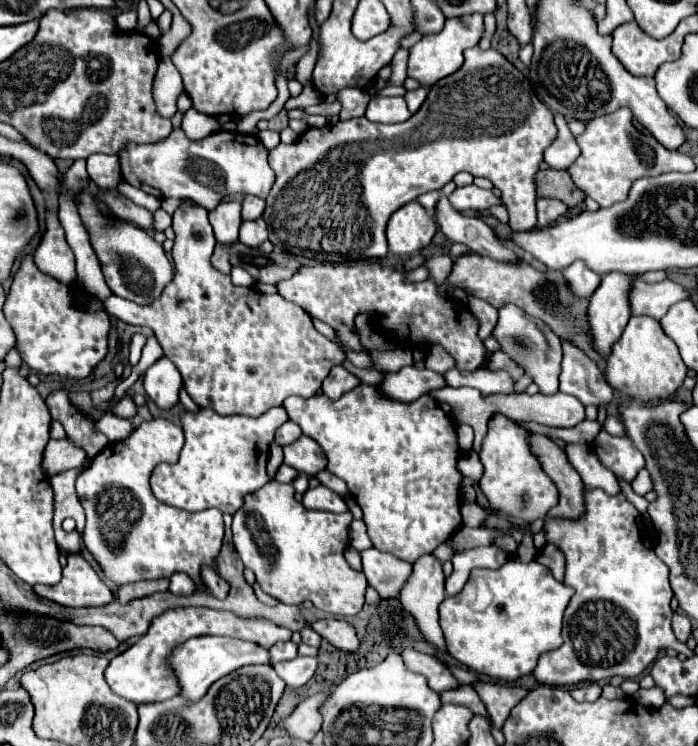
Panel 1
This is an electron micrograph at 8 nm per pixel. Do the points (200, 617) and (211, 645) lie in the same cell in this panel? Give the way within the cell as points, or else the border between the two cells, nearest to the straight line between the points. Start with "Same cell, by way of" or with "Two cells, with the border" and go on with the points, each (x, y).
Two cells, with the border (178, 695), (179, 688), (174, 675), (166, 664), (166, 658), (182, 642), (196, 636), (227, 636), (247, 640), (268, 649)

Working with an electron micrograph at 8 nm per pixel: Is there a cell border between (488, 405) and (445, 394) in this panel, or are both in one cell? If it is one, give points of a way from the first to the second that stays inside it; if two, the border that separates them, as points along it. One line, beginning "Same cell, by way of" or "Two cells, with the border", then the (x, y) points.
Same cell, by way of (466, 396)

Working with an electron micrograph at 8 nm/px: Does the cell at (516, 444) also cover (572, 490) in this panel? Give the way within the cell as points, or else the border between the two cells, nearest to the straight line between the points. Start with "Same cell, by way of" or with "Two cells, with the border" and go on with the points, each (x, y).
Two cells, with the border (528, 431), (527, 447), (537, 458), (543, 473), (549, 475), (559, 492), (559, 502), (554, 506), (554, 509), (550, 510), (547, 517)

